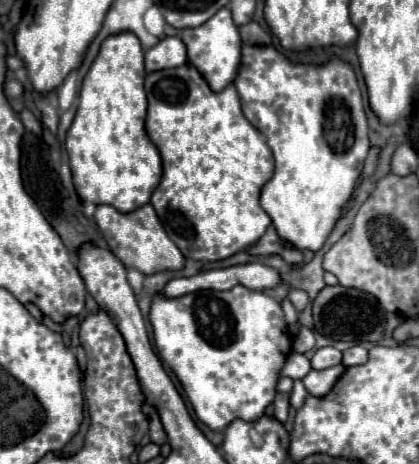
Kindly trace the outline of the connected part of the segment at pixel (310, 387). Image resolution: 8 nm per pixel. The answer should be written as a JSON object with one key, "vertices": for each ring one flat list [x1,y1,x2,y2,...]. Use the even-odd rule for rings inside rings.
{"vertices":[[335,365,335,367,329,367,329,369,323,369,323,371,315,371,311,369,305,377,303,377,303,385,305,389,315,395,315,397,323,397,327,395,327,391,331,391,331,387,335,385,335,381,339,379,339,375,345,371,343,365]]}

